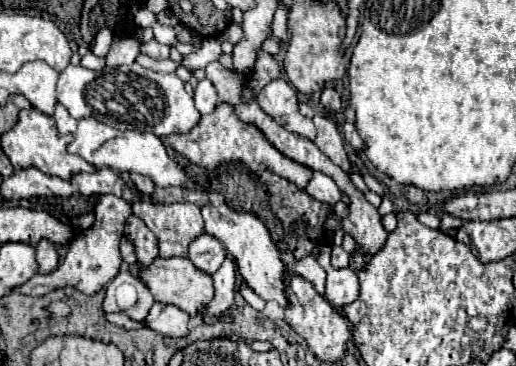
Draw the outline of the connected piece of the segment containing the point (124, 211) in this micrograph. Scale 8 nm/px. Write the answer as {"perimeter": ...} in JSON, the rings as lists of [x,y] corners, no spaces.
{"perimeter":[[[114,194],[100,196],[96,204],[96,220],[90,228],[80,230],[72,240],[72,248],[68,248],[64,262],[52,274],[34,274],[28,282],[24,282],[18,290],[28,296],[44,296],[62,286],[74,286],[84,294],[94,294],[102,286],[106,286],[118,272],[122,264],[122,256],[118,250],[118,242],[124,236],[124,222],[132,214],[132,206]]]}

